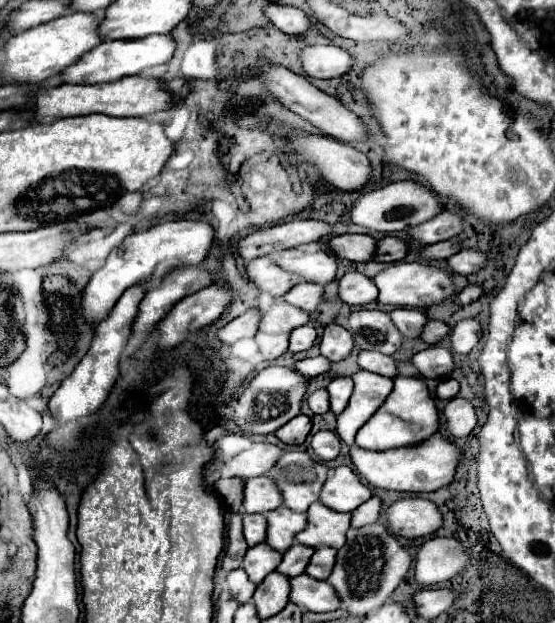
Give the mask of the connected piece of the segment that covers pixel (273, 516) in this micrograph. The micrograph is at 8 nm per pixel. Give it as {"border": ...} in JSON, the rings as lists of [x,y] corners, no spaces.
{"border":[[[284,505],[274,511],[268,511],[266,519],[268,519],[266,543],[282,553],[294,543],[296,533],[300,533],[306,527],[306,515],[296,513]]]}

